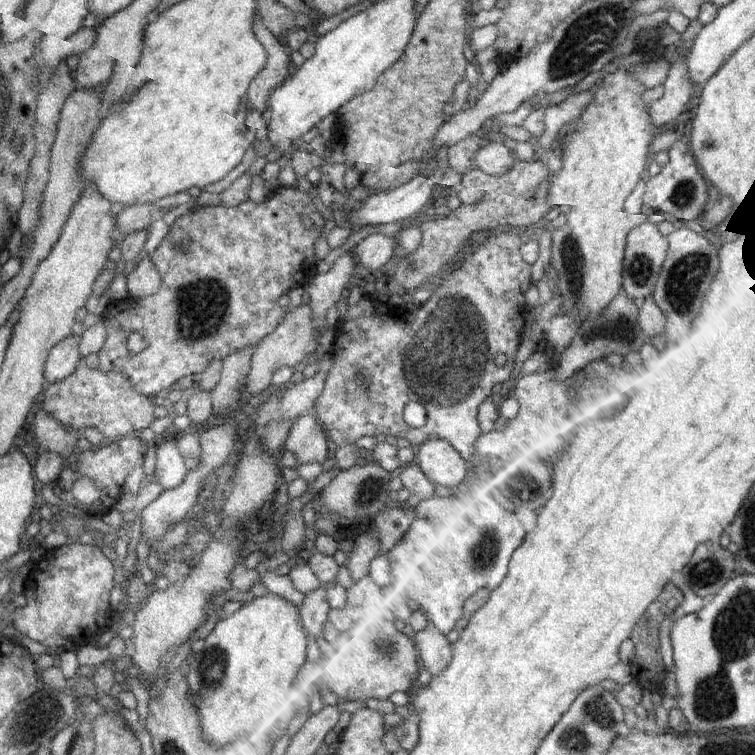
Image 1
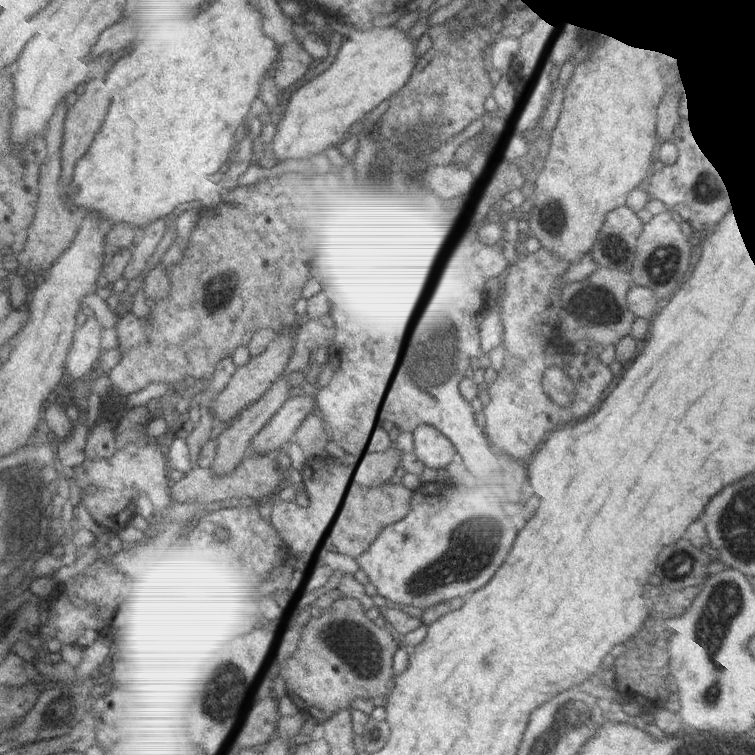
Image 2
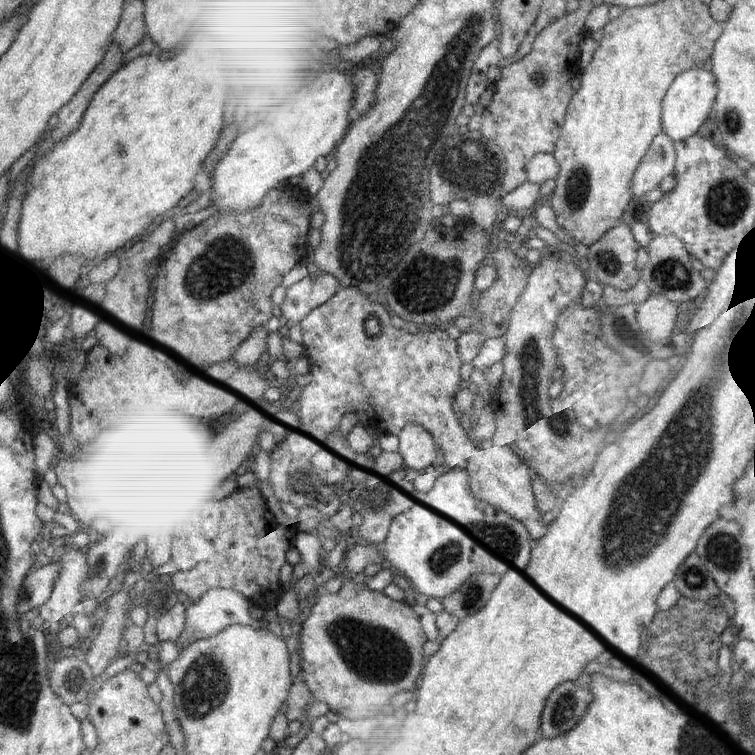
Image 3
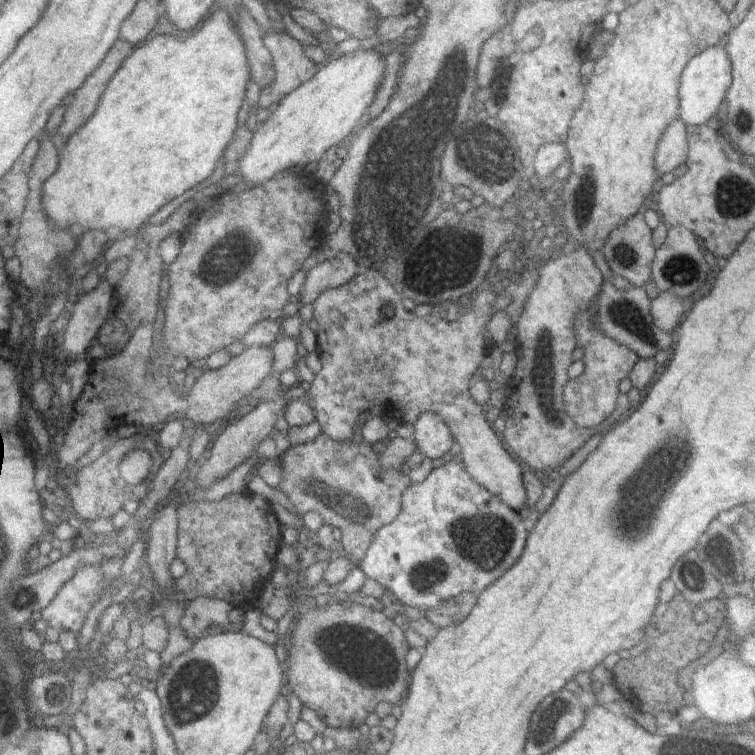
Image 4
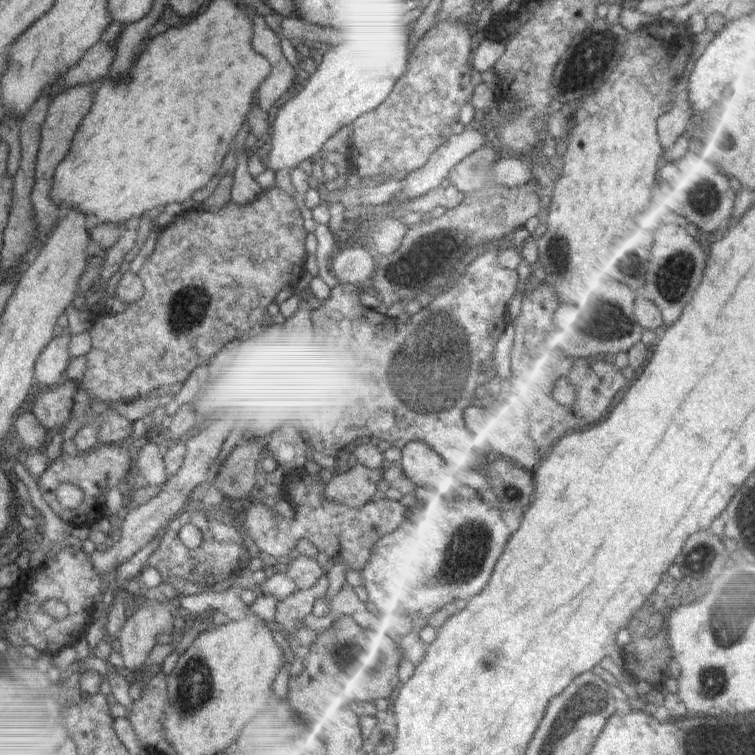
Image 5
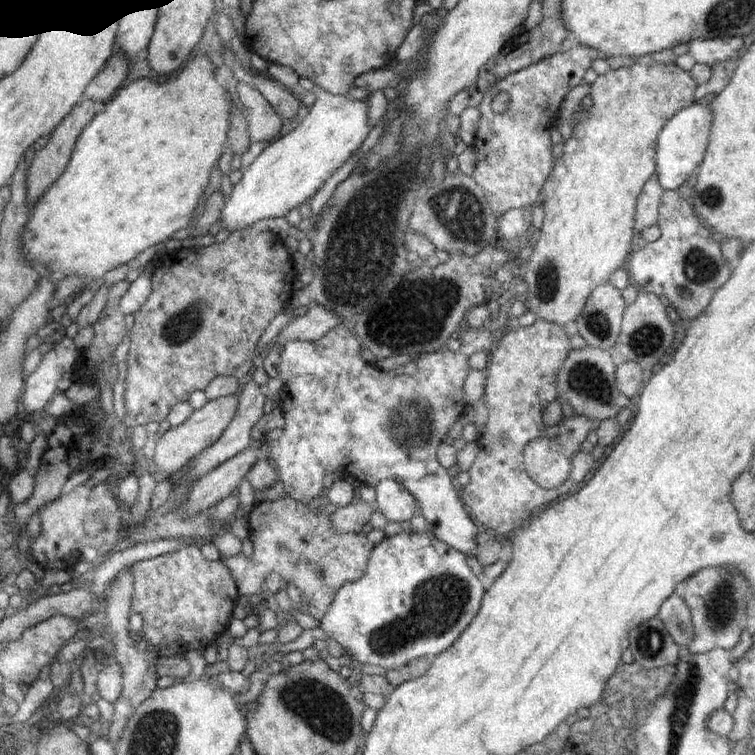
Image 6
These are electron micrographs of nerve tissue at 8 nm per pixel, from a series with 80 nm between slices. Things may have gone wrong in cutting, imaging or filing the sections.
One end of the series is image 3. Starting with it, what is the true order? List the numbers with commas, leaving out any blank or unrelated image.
3, 4, 6, 2, 5, 1

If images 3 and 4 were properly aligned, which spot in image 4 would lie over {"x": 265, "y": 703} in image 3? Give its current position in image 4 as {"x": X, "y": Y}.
{"x": 252, "y": 712}

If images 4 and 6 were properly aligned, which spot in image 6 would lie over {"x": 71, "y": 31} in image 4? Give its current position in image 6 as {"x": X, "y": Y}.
{"x": 47, "y": 81}

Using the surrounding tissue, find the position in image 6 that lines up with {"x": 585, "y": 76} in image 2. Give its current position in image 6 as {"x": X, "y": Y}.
{"x": 576, "y": 151}

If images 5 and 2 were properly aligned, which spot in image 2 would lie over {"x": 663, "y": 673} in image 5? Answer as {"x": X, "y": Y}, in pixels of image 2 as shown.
{"x": 655, "y": 692}

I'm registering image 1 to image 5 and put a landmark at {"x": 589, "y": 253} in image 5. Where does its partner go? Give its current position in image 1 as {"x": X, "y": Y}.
{"x": 606, "y": 246}

